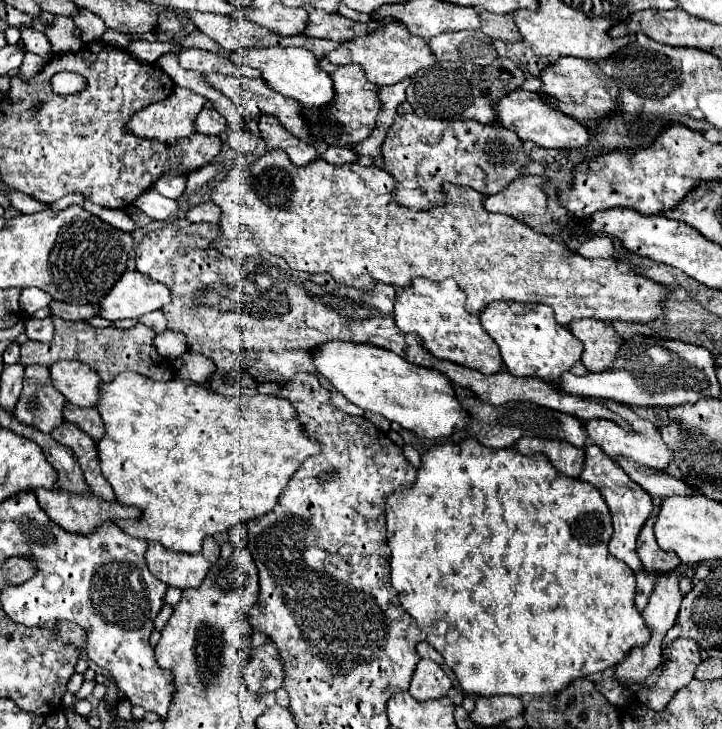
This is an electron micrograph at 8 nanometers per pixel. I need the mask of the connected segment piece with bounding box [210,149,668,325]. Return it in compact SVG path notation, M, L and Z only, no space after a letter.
M272 149L252 163L234 163L228 175L210 189L210 199L222 211L218 229L230 247L246 255L268 251L282 257L290 269L328 273L336 283L346 287L372 289L374 279L392 287L406 287L414 277L426 277L436 283L454 279L466 293L464 307L468 313L478 315L492 301L544 303L552 307L560 325L568 325L572 319L580 317L650 323L662 311L660 301L668 295L666 287L634 271L620 273L616 269L616 259L586 259L508 215L488 213L482 209L484 195L474 189L444 183L444 205L414 211L396 203L392 195L394 185L394 177L374 165L332 165L314 159L310 165L296 167L286 153Z

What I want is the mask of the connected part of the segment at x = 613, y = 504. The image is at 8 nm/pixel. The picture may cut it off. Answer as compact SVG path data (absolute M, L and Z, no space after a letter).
M588 445L586 447L586 465L584 471L580 473L580 479L586 483L592 483L596 489L600 489L604 501L610 507L612 513L612 523L614 523L614 535L608 543L608 549L614 557L622 559L634 573L642 571L642 563L636 555L636 537L642 529L642 525L646 523L650 511L652 511L652 497L640 487L636 485L610 457L606 457L606 453L602 453L602 449L598 449L596 445Z

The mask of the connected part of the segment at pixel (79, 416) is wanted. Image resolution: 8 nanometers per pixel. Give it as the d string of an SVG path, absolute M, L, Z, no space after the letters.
M66 401L62 415L66 421L78 423L78 427L84 433L88 433L94 441L98 441L104 433L104 425L102 425L102 419L100 419L100 413L96 407L78 407L78 405L72 405Z

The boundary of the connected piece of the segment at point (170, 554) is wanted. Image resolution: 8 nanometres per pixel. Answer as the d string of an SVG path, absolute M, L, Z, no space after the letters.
M206 537L202 551L198 555L170 551L164 545L150 541L146 551L146 565L154 577L164 581L170 587L188 589L198 587L206 577L208 569L220 557L220 545L214 537Z

